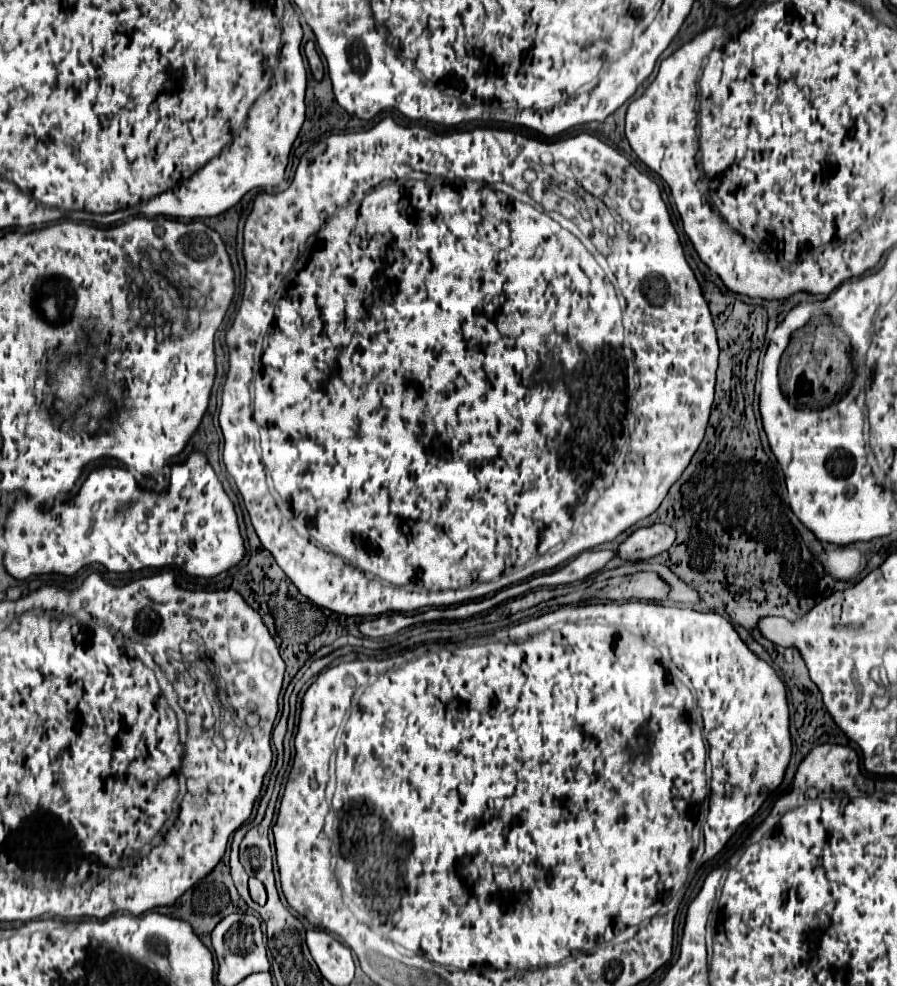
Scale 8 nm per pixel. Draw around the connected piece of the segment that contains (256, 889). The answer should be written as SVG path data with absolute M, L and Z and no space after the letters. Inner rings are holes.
M249 878L249 892L251 892L251 898L253 898L259 906L265 904L267 894L265 894L265 886L263 886L263 882L259 882L257 878Z

